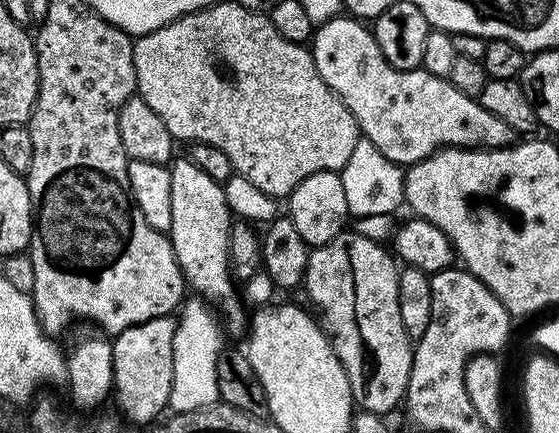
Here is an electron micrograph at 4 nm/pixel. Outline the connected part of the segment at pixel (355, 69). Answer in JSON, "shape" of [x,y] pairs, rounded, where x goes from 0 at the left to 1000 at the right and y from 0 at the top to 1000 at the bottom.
{"shape":[[[601,39],[565,60],[555,92],[553,115],[574,169],[574,187],[603,215],[603,224],[631,261],[648,319],[658,321],[689,365],[712,381],[751,376],[794,339],[911,339],[923,328],[925,314],[903,279],[894,279],[859,242],[855,229],[841,229],[825,206],[812,201],[805,180],[776,173],[760,162],[712,164],[699,155],[682,122],[662,60],[651,58],[635,39]]]}

